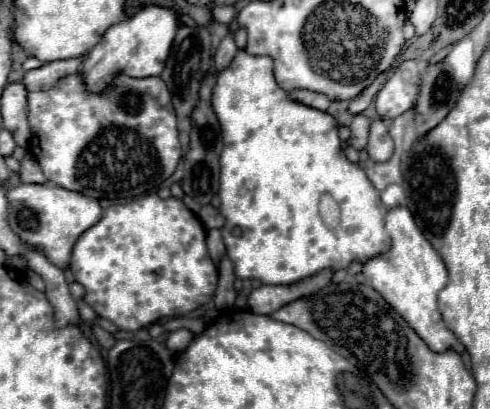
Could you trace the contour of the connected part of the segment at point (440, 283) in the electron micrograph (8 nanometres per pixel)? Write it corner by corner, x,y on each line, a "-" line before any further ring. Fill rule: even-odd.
407,207
389,209
385,229
391,235
393,245
385,255
369,259
363,265
363,275
367,283
375,287
375,291
379,291
379,295
383,295
383,299
387,299
387,303
391,303
391,307
395,307
395,311
399,311
399,315
403,315
403,319
411,323
411,327
415,327
415,333
433,351
447,351
447,347
451,347
451,351
461,353
463,345
445,327
441,313
437,309
437,293
447,285
447,269
443,259
419,231

